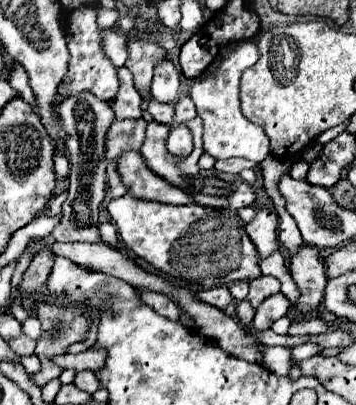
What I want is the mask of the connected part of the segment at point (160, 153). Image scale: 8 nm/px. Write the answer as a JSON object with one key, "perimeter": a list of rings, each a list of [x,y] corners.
{"perimeter":[[[195,117],[189,121],[189,131],[193,135],[193,141],[195,141],[195,149],[193,149],[193,155],[187,157],[187,159],[175,159],[167,149],[165,149],[165,125],[163,123],[157,123],[157,121],[151,121],[147,125],[147,137],[145,137],[145,143],[141,147],[141,155],[143,159],[147,161],[147,167],[151,171],[155,171],[157,175],[161,175],[163,179],[167,179],[169,183],[175,183],[175,187],[183,187],[183,191],[191,191],[191,195],[195,195],[195,203],[199,205],[207,205],[207,207],[213,207],[213,209],[241,209],[241,207],[249,207],[253,205],[253,201],[257,199],[255,195],[255,189],[245,183],[239,175],[229,175],[229,173],[219,173],[217,169],[201,169],[197,165],[199,157],[201,157],[201,133],[203,133],[203,127],[201,127],[201,119]]]}

